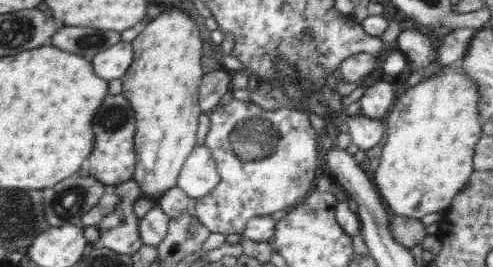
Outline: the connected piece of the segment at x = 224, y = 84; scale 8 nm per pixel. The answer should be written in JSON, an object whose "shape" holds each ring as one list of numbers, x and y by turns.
{"shape":[[224,68,205,73,199,88,199,107,202,112,210,113,220,106,220,101,232,90,231,72]]}

